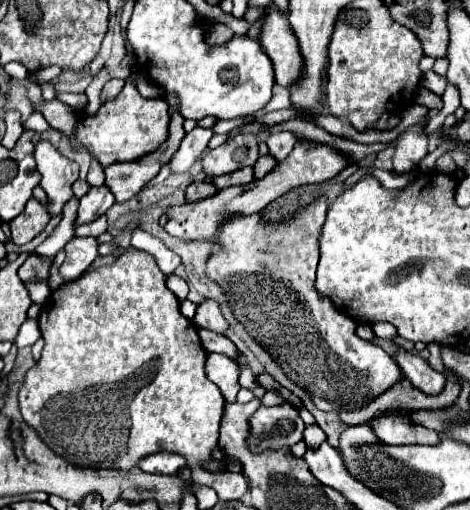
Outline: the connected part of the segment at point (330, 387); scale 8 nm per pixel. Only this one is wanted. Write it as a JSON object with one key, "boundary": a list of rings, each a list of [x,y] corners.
{"boundary":[[[326,199],[302,209],[294,219],[286,223],[264,223],[260,213],[250,217],[234,217],[222,225],[218,233],[220,253],[208,261],[208,277],[224,287],[230,307],[236,319],[246,331],[272,355],[272,359],[294,379],[302,389],[312,395],[312,401],[322,411],[348,411],[358,409],[380,393],[390,389],[402,379],[396,361],[372,341],[364,341],[356,335],[356,321],[338,311],[330,299],[316,289],[316,265],[318,265],[318,239],[326,219]]]}

